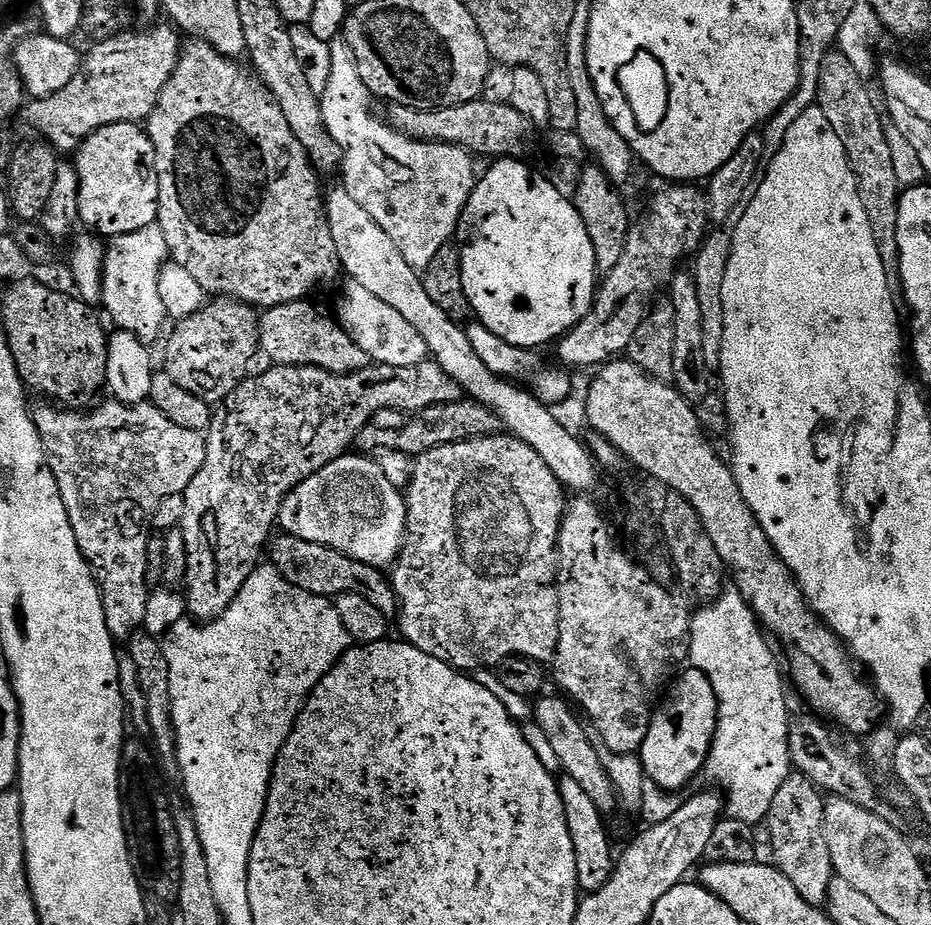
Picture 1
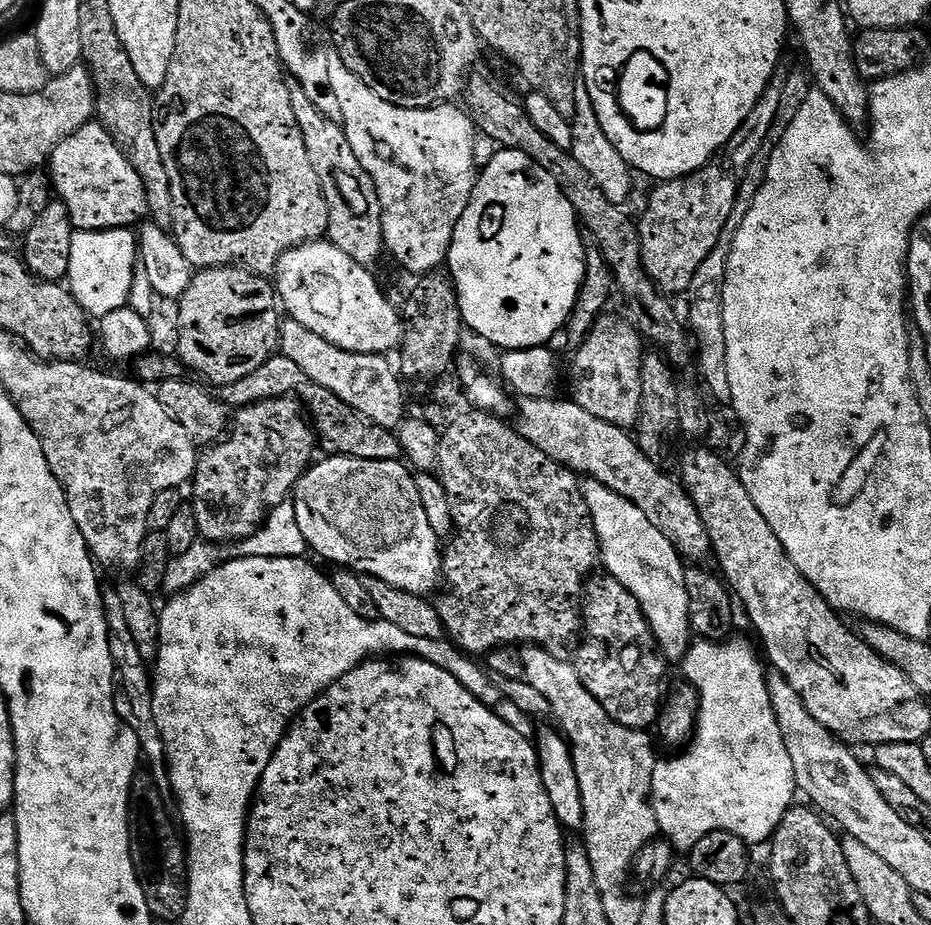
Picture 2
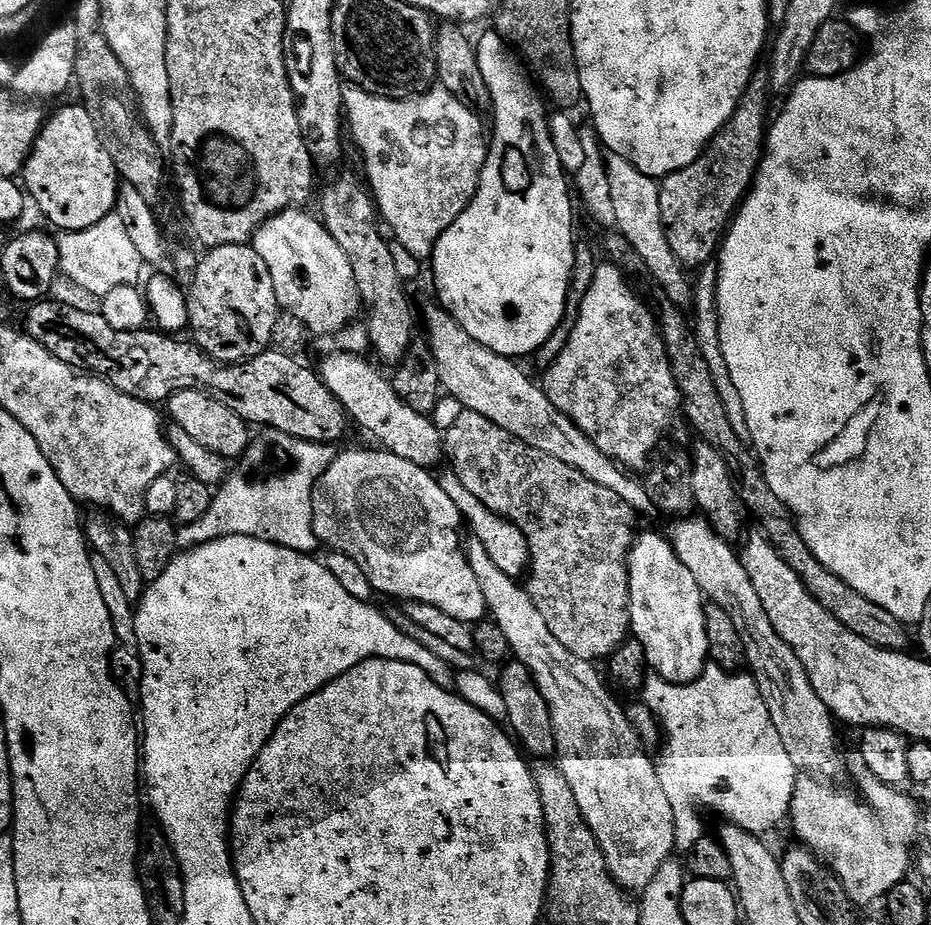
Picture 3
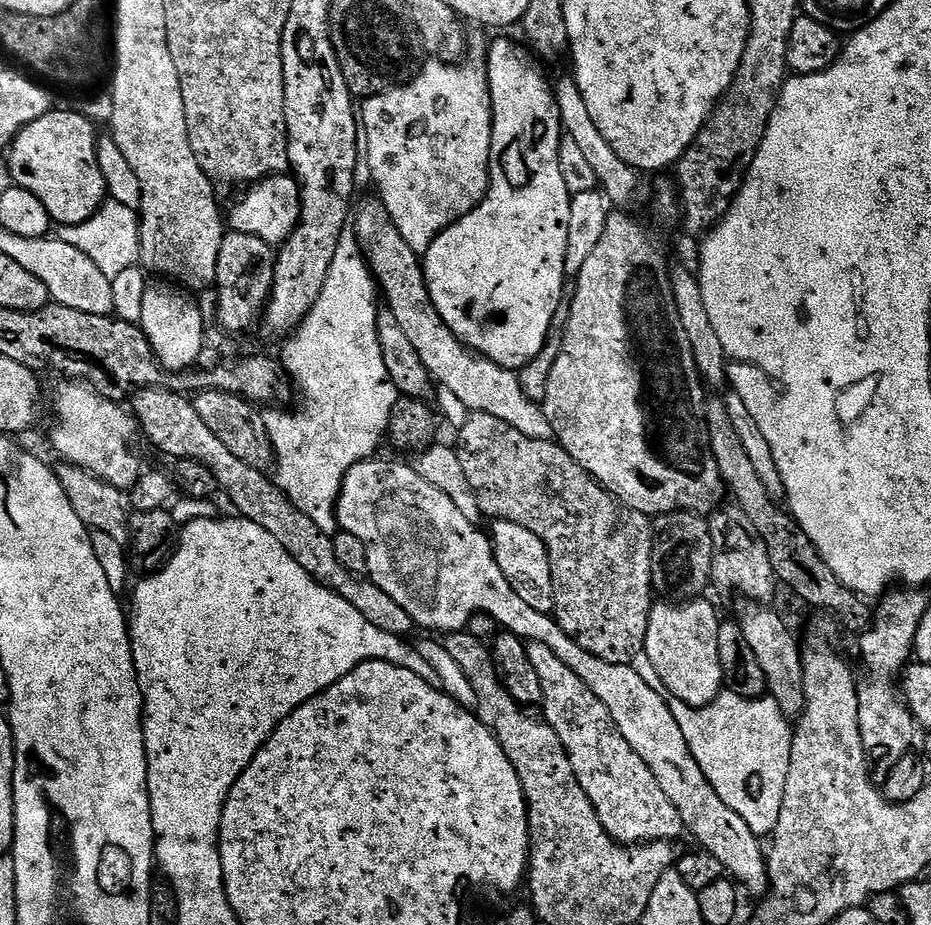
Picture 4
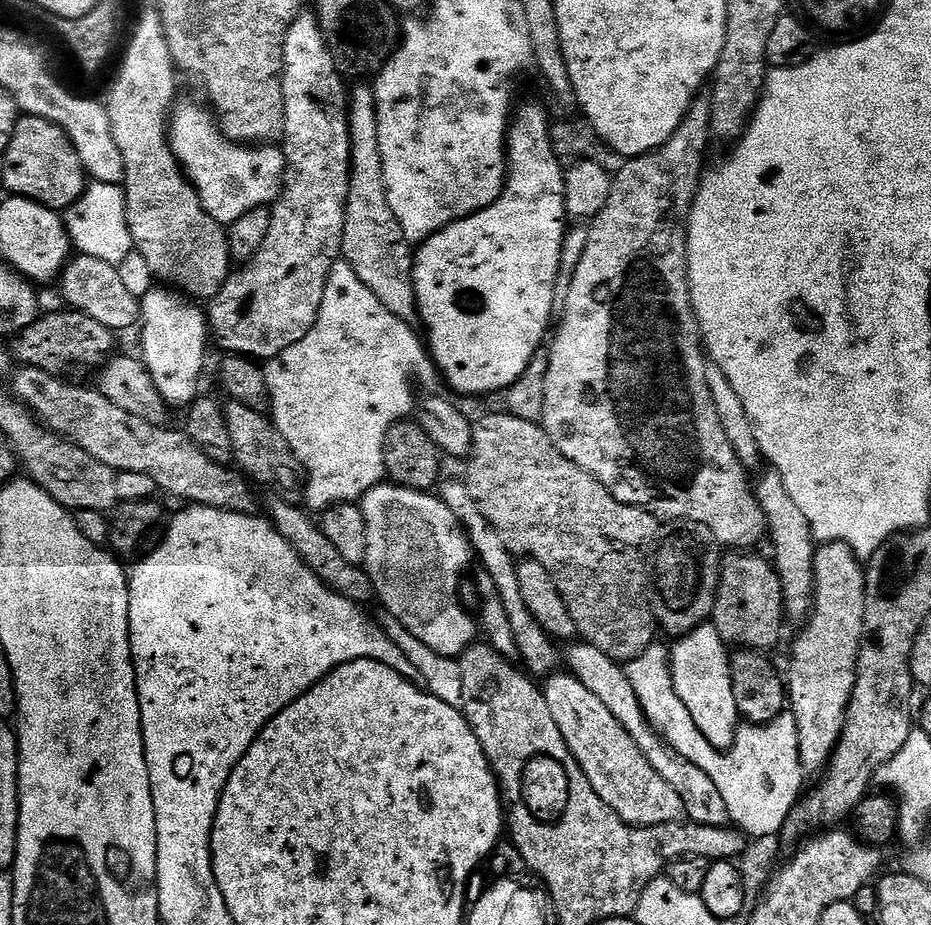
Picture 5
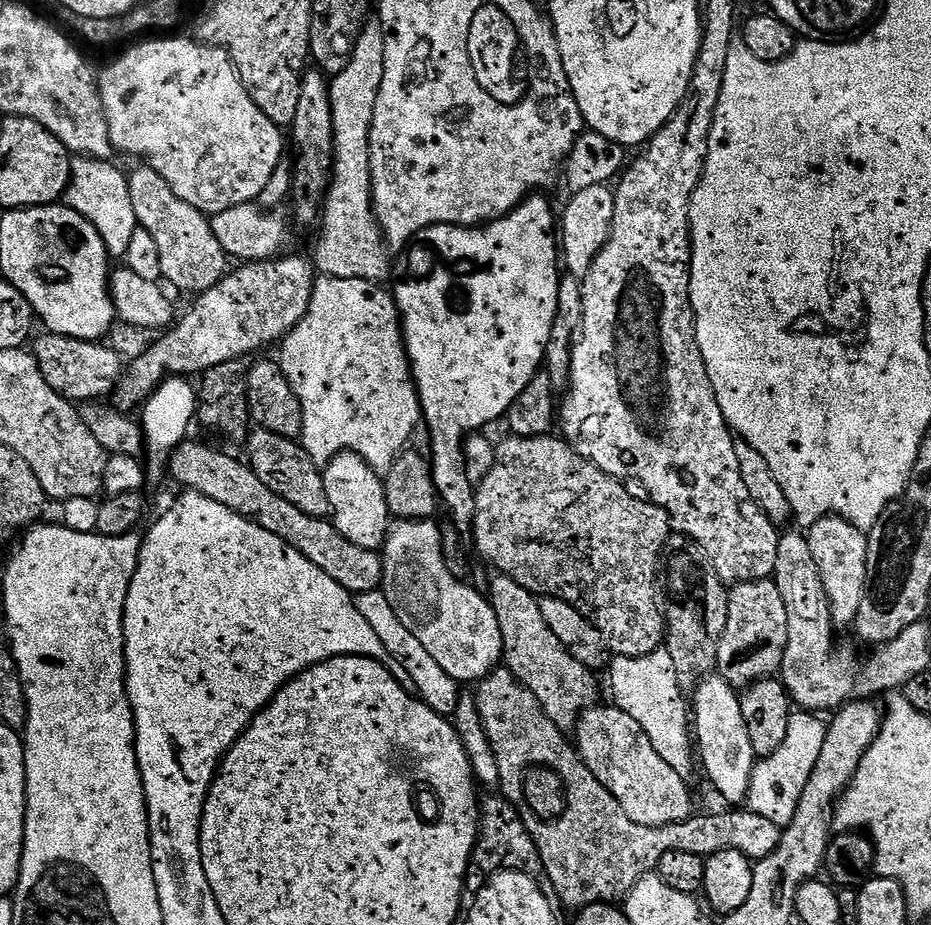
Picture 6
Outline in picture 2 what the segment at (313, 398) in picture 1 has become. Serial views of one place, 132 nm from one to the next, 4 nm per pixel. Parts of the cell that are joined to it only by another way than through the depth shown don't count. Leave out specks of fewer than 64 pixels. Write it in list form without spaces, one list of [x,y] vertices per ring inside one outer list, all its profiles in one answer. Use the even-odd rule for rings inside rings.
[[[279,396],[278,398],[270,398],[263,400],[257,404],[251,404],[245,408],[239,409],[231,417],[230,427],[226,435],[217,440],[215,444],[207,449],[208,452],[199,457],[196,462],[196,474],[190,481],[190,489],[192,488],[192,496],[190,492],[190,505],[193,510],[194,518],[197,519],[198,530],[200,536],[208,542],[235,542],[244,540],[247,536],[252,536],[257,528],[264,523],[269,511],[277,508],[280,504],[285,503],[289,499],[290,493],[295,489],[296,484],[300,481],[300,477],[308,471],[313,463],[312,451],[317,451],[318,437],[310,423],[309,417],[306,415],[306,409],[295,396]]]

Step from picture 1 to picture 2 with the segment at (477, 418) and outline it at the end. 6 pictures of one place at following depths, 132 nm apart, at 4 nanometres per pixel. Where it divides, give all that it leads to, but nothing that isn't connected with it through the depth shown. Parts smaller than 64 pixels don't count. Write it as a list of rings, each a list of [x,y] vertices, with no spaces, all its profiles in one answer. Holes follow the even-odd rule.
[[[282,354],[269,356],[266,362],[262,362],[262,366],[258,366],[258,370],[254,370],[254,374],[246,374],[246,378],[238,378],[238,382],[223,385],[218,395],[232,410],[239,410],[270,398],[295,396],[304,405],[318,437],[319,447],[325,448],[328,456],[349,456],[359,460],[401,459],[400,440],[393,429],[378,426],[378,422],[370,422],[366,414],[342,402],[338,394],[306,378],[306,374],[302,374],[302,369]]]

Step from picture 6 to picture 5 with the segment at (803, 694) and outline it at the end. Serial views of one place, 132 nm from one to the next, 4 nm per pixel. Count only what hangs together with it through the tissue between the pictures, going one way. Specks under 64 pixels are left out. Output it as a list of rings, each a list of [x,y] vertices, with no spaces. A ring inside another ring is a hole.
[[[775,470],[767,471],[759,473],[759,475],[761,474],[760,481],[755,481],[754,495],[768,523],[766,536],[769,541],[772,539],[773,557],[771,556],[771,559],[774,561],[778,578],[782,582],[787,619],[803,621],[810,612],[810,601],[814,591],[812,567],[818,544],[812,539],[810,522],[806,522],[802,510],[798,510],[798,506],[794,506],[794,498],[790,498],[790,493],[786,490],[786,482],[782,482],[782,474],[778,474]]]

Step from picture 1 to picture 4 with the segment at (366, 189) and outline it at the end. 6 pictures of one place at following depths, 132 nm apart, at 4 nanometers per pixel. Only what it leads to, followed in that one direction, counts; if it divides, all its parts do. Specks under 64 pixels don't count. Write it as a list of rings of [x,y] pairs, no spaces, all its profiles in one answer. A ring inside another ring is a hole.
[[[482,43],[471,45],[466,58],[459,62],[428,62],[420,71],[399,88],[390,88],[387,92],[381,92],[375,96],[369,96],[363,101],[362,108],[362,144],[368,147],[368,168],[372,171],[372,180],[376,183],[378,198],[386,206],[398,234],[417,254],[422,254],[432,245],[434,238],[442,230],[446,230],[454,222],[458,222],[470,210],[474,210],[484,200],[488,192],[488,174],[490,172],[490,138],[492,137],[492,103],[490,102],[490,86],[488,85],[488,58],[485,45]]]

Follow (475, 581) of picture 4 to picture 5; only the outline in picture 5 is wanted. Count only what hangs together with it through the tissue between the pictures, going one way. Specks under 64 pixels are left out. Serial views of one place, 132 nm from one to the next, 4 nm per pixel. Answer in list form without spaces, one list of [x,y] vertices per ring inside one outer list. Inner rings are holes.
[[[382,482],[377,488],[371,488],[359,501],[358,507],[366,524],[366,558],[363,567],[372,581],[375,595],[384,603],[383,611],[400,621],[402,626],[412,628],[420,642],[426,643],[436,653],[443,656],[459,657],[461,653],[475,643],[478,626],[475,619],[465,611],[457,599],[446,596],[438,601],[438,592],[442,586],[443,572],[464,572],[470,560],[470,548],[460,523],[450,514],[450,510],[440,501],[439,495],[428,492],[415,492],[413,488],[402,488],[398,484]],[[576,642],[569,648],[572,649],[568,652],[567,671],[575,676],[583,688],[590,690],[590,694],[598,694],[598,698],[602,698],[606,710],[610,710],[610,714],[614,714],[614,718],[618,718],[618,722],[626,730],[626,734],[630,734],[630,738],[638,746],[638,750],[642,750],[646,762],[650,762],[652,769],[663,780],[670,782],[670,786],[674,786],[674,794],[678,794],[678,798],[682,798],[685,817],[693,824],[725,827],[729,823],[728,811],[726,802],[722,799],[721,792],[718,791],[718,786],[714,786],[714,782],[710,782],[710,778],[706,778],[706,774],[702,774],[702,770],[698,770],[698,766],[694,766],[686,758],[678,756],[663,736],[648,723],[646,714],[638,702],[638,696],[634,694],[634,688],[630,686],[627,671],[617,661],[602,654],[602,650],[598,650],[593,644]]]

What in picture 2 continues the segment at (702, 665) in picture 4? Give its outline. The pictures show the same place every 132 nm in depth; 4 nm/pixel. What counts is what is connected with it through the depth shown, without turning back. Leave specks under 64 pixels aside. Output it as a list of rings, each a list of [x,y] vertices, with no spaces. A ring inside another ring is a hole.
[[[591,478],[581,479],[580,489],[586,498],[586,506],[590,510],[594,530],[600,540],[600,560],[603,571],[618,582],[622,582],[622,586],[626,586],[626,590],[630,590],[630,594],[638,598],[638,606],[642,606],[642,614],[654,638],[660,644],[660,651],[663,652],[665,661],[683,661],[689,644],[694,640],[694,633],[690,626],[690,597],[686,594],[685,561],[670,542],[670,538],[666,538],[666,534],[662,534],[662,530],[658,530],[658,526],[654,526],[654,522],[650,522],[650,518],[646,518],[646,514],[638,510],[638,506],[634,506],[634,502],[622,498],[622,494],[610,490],[610,486],[602,486],[602,482]]]

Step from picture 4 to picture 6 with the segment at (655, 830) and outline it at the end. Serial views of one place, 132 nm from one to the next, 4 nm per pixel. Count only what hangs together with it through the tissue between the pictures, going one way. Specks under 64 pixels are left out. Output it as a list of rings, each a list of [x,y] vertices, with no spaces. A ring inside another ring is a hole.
[[[593,706],[580,714],[574,740],[584,765],[598,782],[602,782],[602,786],[606,786],[606,790],[610,790],[610,794],[614,794],[618,806],[626,810],[626,818],[642,826],[661,828],[693,815],[689,781],[658,755],[650,738],[646,738],[646,730],[642,730],[642,726],[638,726],[638,722],[622,709],[600,707]]]

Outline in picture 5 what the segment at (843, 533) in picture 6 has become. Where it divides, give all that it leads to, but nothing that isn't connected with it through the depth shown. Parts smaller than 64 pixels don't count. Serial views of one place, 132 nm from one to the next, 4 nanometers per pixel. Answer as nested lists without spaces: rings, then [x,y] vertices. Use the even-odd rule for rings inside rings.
[[[820,544],[816,549],[810,619],[792,644],[788,672],[786,668],[786,700],[798,726],[800,767],[808,774],[819,773],[832,759],[832,751],[844,729],[844,714],[856,685],[856,667],[864,637],[865,571],[850,546]]]

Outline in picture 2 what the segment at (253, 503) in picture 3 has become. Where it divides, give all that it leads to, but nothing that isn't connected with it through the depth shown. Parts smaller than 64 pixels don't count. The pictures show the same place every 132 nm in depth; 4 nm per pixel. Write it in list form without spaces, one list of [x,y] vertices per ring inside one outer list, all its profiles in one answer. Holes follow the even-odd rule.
[[[290,502],[280,504],[269,511],[263,524],[252,536],[237,540],[227,546],[216,542],[197,542],[184,554],[173,556],[164,579],[163,591],[168,594],[185,592],[194,582],[198,582],[206,574],[210,574],[218,565],[233,558],[294,558],[303,557],[309,551],[306,538],[302,538],[302,530],[298,530],[298,522],[294,514],[294,506]]]

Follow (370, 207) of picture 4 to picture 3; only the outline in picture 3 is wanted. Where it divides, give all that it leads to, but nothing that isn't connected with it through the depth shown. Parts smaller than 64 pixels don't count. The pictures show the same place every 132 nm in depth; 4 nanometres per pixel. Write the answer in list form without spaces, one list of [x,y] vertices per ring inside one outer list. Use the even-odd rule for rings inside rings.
[[[431,303],[425,306],[424,316],[422,312],[422,328],[428,331],[426,339],[438,362],[441,389],[447,395],[449,392],[461,409],[490,418],[490,422],[502,426],[502,430],[514,434],[514,438],[534,446],[534,450],[542,450],[542,454],[550,454],[566,462],[566,466],[574,466],[574,470],[586,474],[590,482],[598,482],[598,486],[606,486],[606,490],[614,490],[622,502],[631,506],[633,513],[653,511],[647,487],[641,481],[639,484],[632,477],[635,475],[625,471],[611,456],[602,454],[596,443],[550,402],[543,387],[516,365],[519,363],[515,359],[494,354],[494,350],[482,346],[482,342],[474,342],[445,308]]]

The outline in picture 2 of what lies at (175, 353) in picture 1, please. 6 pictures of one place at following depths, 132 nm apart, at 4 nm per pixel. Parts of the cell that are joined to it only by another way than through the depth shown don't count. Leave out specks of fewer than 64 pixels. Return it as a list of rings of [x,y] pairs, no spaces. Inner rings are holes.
[[[243,266],[201,268],[193,275],[186,294],[180,296],[179,304],[178,359],[187,371],[189,368],[192,372],[201,372],[209,385],[223,386],[238,382],[238,378],[254,374],[254,370],[258,370],[258,366],[262,366],[262,362],[277,351],[282,323],[278,297],[273,281],[259,272],[250,272]]]

